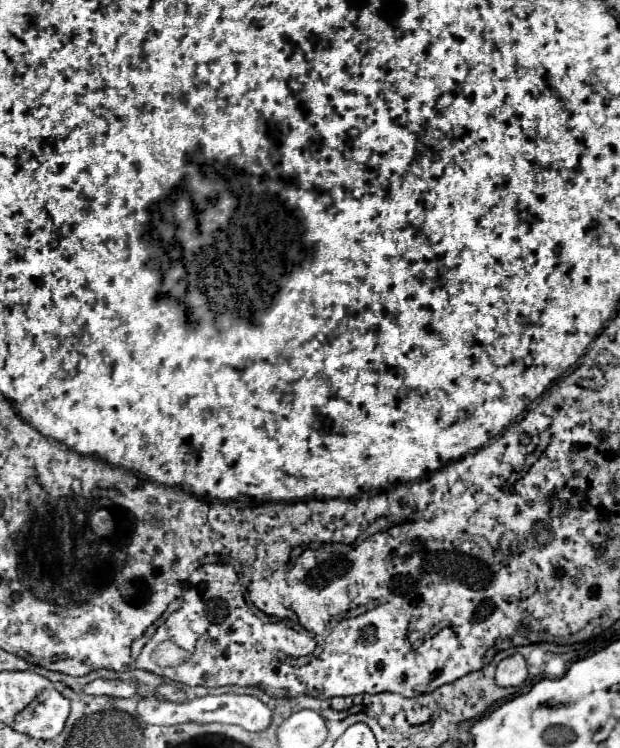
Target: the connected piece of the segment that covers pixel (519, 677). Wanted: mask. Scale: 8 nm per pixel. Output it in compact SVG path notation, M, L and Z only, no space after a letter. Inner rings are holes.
M519 653L503 659L497 665L497 675L495 675L497 685L515 687L515 685L521 685L525 679L527 679L527 663Z

